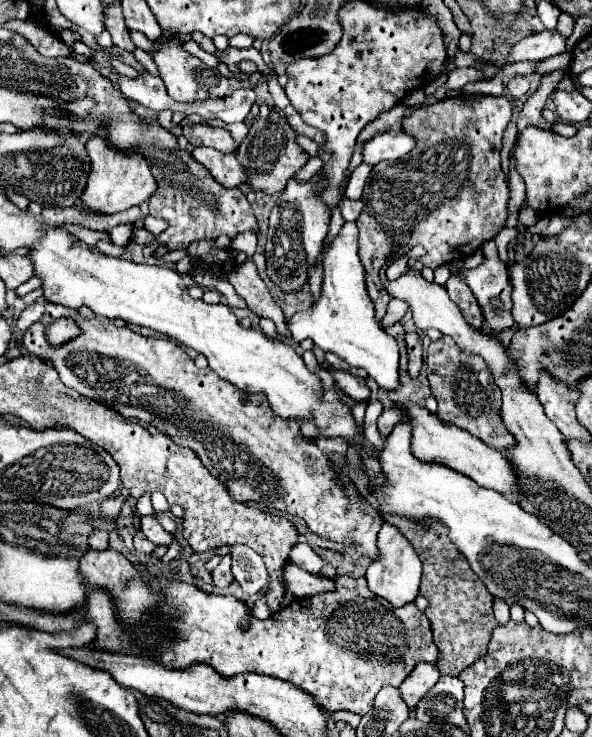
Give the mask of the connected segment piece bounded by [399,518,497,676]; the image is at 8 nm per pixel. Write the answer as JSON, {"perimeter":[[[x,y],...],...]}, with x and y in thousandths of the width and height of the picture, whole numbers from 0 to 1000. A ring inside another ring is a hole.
{"perimeter":[[[674,703],[674,722],[694,735],[715,765],[711,809],[725,814],[718,833],[728,841],[731,868],[742,879],[738,904],[745,915],[775,917],[782,906],[792,906],[809,890],[823,887],[829,858],[840,852],[840,841],[833,836],[833,809],[792,771],[782,752],[775,752],[775,746],[765,741],[752,711],[735,708],[725,719],[715,719],[691,703]]]}

